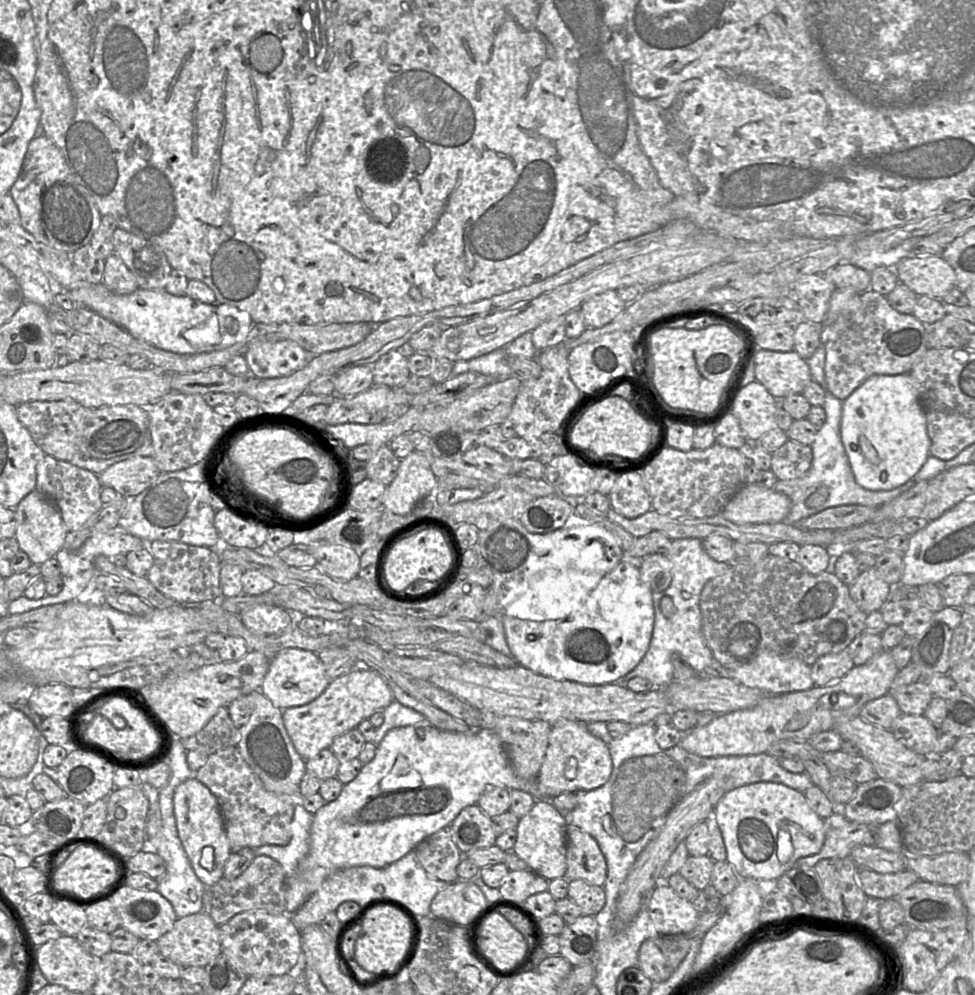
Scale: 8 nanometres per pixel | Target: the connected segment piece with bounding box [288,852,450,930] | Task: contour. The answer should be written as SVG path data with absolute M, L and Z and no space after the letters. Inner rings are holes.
M410 852L383 868L358 866L336 871L296 913L288 915L299 930L322 922L346 901L353 901L371 909L399 901L415 916L431 916L430 905L433 898L449 884L430 876L418 862L414 852Z

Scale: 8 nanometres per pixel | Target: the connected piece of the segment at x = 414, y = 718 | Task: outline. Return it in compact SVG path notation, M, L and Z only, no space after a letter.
M394 701L362 722L359 729L360 732L363 732L373 725L380 726L383 724L379 730L383 730L384 734L386 734L387 731L393 728L412 726L420 723L427 723L422 714Z

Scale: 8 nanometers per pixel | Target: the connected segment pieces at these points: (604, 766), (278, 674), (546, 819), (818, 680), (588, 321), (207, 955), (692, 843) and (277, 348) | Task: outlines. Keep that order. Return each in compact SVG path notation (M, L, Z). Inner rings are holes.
M562 719L553 723L540 772L536 778L540 795L551 800L564 793L589 791L604 785L612 772L612 760L607 744L594 736L587 723Z
M284 649L271 657L260 692L273 706L284 710L312 702L324 692L331 681L316 652Z
M538 800L531 810L519 819L512 852L527 864L528 869L539 876L547 880L564 878L567 870L566 834L565 815L551 802Z
M846 651L821 656L811 665L811 676L815 686L826 686L847 674L854 663Z
M615 290L594 295L578 308L586 329L596 329L615 320L627 307Z
M203 912L178 918L173 928L156 941L161 955L183 967L204 968L221 955L220 926Z
M713 816L693 827L684 844L690 856L709 856L715 862L726 860L721 831Z
M253 340L247 345L244 354L249 375L270 379L290 376L304 368L312 356L314 355L288 340Z

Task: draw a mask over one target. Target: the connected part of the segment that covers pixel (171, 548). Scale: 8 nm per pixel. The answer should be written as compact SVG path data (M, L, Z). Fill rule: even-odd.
M146 542L154 558L153 566L145 576L157 591L179 604L202 604L223 598L220 587L220 571L223 561L219 551L208 547L197 547L179 542Z

